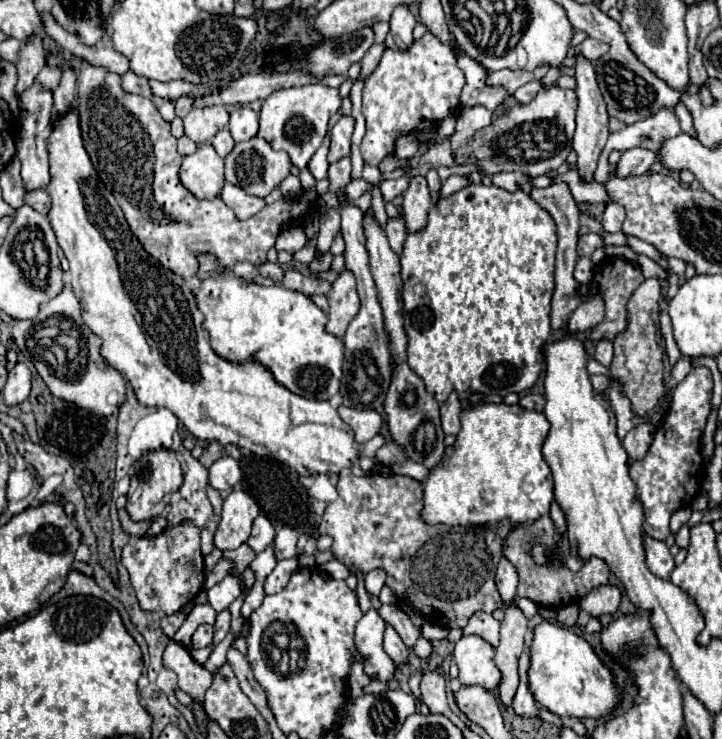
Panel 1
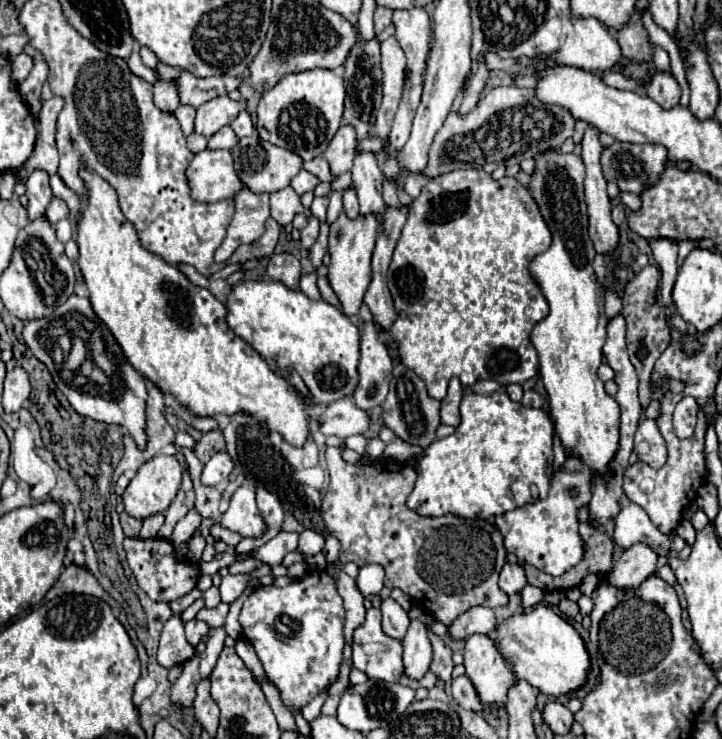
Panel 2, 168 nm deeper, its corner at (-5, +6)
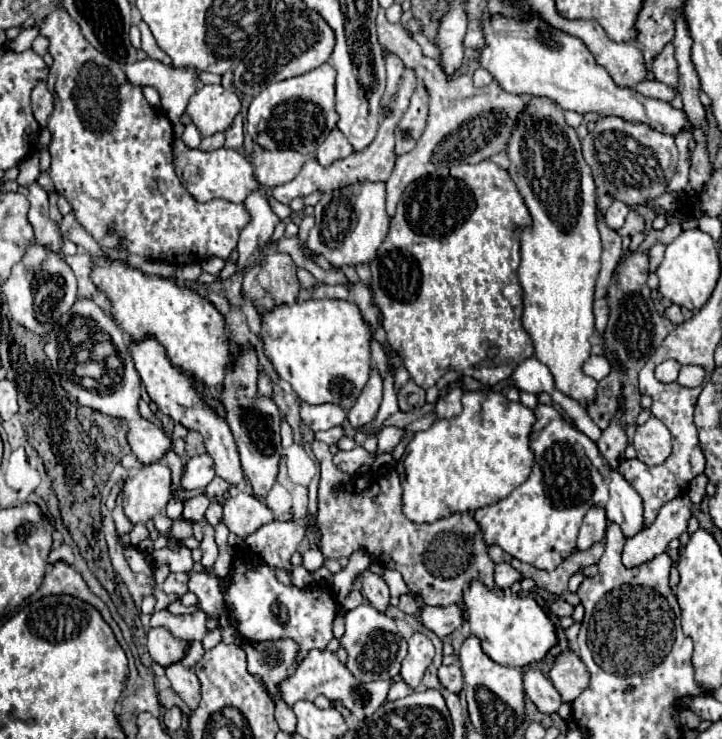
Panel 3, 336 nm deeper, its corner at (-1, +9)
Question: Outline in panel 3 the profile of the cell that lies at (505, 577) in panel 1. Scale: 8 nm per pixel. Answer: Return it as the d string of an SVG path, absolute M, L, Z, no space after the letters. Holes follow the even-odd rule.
M509 563L495 565L495 585L497 587L505 589L505 587L511 587L513 583L517 583L521 579L523 579L523 575L517 569L513 569Z

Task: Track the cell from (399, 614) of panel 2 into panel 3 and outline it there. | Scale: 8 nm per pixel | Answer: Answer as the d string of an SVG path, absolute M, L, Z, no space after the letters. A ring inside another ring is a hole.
M363 571L359 589L377 611L385 613L389 609L389 589L387 589L383 577L379 577L375 573L369 573L369 571Z

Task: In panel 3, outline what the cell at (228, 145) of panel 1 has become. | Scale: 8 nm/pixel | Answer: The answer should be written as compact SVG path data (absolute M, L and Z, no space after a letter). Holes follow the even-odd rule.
M215 133L215 135L211 135L211 137L205 137L205 139L201 141L199 149L201 149L201 151L215 151L215 149L223 147L223 143L225 143L225 133Z

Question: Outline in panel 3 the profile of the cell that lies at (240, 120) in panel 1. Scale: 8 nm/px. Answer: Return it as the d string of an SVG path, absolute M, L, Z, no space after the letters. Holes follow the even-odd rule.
M237 115L233 119L233 123L227 127L227 141L225 141L225 147L243 147L243 117Z

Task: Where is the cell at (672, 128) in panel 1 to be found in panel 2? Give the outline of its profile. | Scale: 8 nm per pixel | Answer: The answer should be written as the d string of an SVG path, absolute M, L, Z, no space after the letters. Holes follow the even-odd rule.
M657 70L647 84L647 96L653 98L663 108L673 108L679 104L681 98L681 86L677 84L675 76L671 72Z

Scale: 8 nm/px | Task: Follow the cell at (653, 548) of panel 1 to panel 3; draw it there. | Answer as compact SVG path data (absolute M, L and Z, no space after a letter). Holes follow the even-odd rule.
M537 405L535 407L535 425L531 431L531 447L535 453L535 463L529 479L517 487L509 497L497 501L495 505L487 505L483 509L475 511L475 519L485 535L485 543L497 545L509 553L511 557L529 563L537 569L555 569L559 567L575 549L577 543L577 531L581 527L581 519L585 511L591 505L601 505L607 511L607 519L617 523L623 531L625 537L633 537L643 529L643 507L641 507L641 497L617 471L609 471L609 467L601 461L595 443L585 437L573 423L565 421L563 415L553 409L551 405Z

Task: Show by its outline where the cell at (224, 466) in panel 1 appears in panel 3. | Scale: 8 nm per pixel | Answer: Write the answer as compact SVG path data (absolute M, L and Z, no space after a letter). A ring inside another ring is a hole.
M199 455L191 457L185 465L183 477L181 477L181 487L183 489L199 489L207 487L215 477L215 463L211 455Z

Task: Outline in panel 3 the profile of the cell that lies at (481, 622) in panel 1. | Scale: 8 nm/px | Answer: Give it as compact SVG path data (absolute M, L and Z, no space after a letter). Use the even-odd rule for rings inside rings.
M461 605L449 607L423 607L421 609L421 623L431 629L437 637L447 637L455 629L467 623L467 613Z

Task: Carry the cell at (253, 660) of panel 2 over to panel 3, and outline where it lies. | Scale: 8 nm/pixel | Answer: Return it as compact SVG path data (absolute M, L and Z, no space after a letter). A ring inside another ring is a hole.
M311 651L303 659L303 663L297 667L297 671L277 685L277 695L285 701L287 707L293 707L297 701L313 702L317 695L325 695L329 701L339 701L353 717L363 721L369 715L373 715L387 701L387 693L389 693L391 685L393 685L391 679L361 683L345 665L339 663L339 659L333 653Z

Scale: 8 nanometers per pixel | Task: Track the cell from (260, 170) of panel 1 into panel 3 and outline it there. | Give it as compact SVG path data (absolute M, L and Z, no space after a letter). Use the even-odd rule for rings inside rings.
M255 145L255 149L247 153L247 157L255 167L255 179L259 181L259 185L267 189L273 189L277 185L283 185L295 179L303 163L307 161L307 157L297 151L289 151L289 149L269 151L259 145Z

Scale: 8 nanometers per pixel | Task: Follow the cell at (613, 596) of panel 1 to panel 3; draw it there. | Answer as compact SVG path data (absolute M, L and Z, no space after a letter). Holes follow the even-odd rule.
M679 495L673 501L665 503L653 525L645 527L635 537L627 539L623 549L623 565L633 569L665 553L669 541L687 531L689 517L691 501L687 495Z

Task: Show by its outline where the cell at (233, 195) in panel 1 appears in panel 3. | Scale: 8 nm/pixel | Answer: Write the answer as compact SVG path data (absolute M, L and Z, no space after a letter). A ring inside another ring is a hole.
M255 189L243 201L243 205L249 211L251 221L241 231L239 245L237 245L237 251L239 251L239 259L237 259L239 271L243 271L245 267L253 265L261 257L267 239L273 235L273 229L279 223L279 217L269 207L267 191L265 189Z

